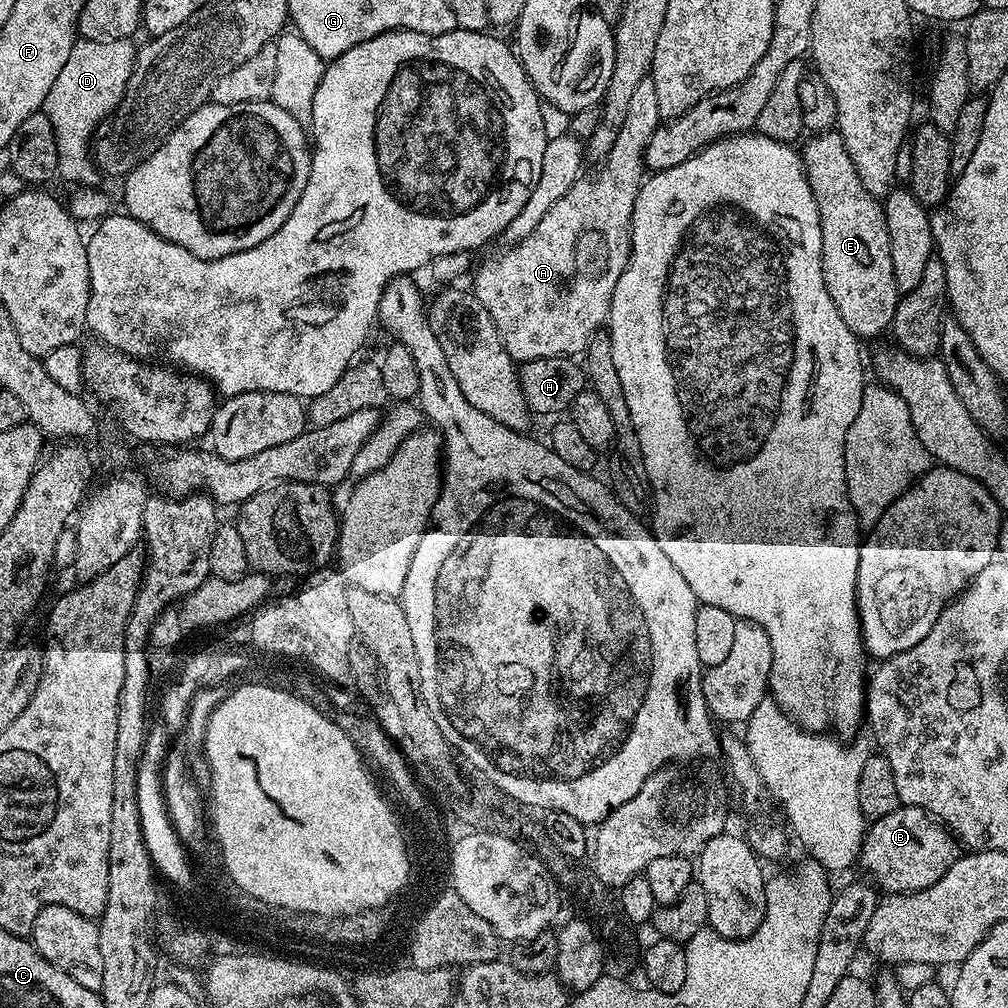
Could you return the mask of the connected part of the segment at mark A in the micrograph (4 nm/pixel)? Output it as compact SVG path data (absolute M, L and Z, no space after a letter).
M650 78L638 82L626 109L626 122L622 122L622 130L618 130L618 138L614 138L610 154L603 160L602 166L597 167L600 169L593 176L581 175L574 186L570 186L570 190L566 190L566 194L558 198L550 210L546 210L542 222L538 222L536 229L522 238L522 242L505 247L501 256L475 269L474 291L478 302L486 306L486 314L490 314L494 326L498 326L498 334L513 360L575 357L583 353L592 337L605 327L612 308L614 286L618 286L618 278L622 278L628 269L628 258L632 254L634 202L646 176L644 148L661 123L654 82Z

